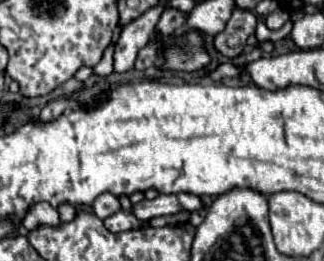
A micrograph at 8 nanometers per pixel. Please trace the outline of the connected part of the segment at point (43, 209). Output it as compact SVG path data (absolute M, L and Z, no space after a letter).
M49 203L33 205L29 209L29 213L25 215L25 219L23 219L23 225L29 231L35 231L35 227L43 227L43 225L59 227L59 223L61 223L61 217L59 217L57 209L53 209Z

